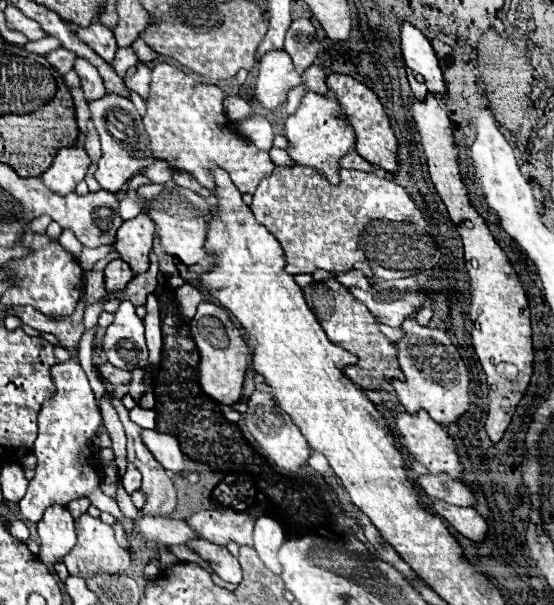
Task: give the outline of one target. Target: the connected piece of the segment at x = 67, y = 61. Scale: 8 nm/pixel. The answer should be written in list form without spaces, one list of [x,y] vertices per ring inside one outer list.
[[[57,48],[51,54],[47,54],[47,60],[49,60],[49,64],[53,68],[57,68],[59,74],[67,74],[71,70],[71,66],[73,66],[73,60],[75,60],[73,56],[75,54],[69,52],[69,50],[65,50],[65,48]]]

